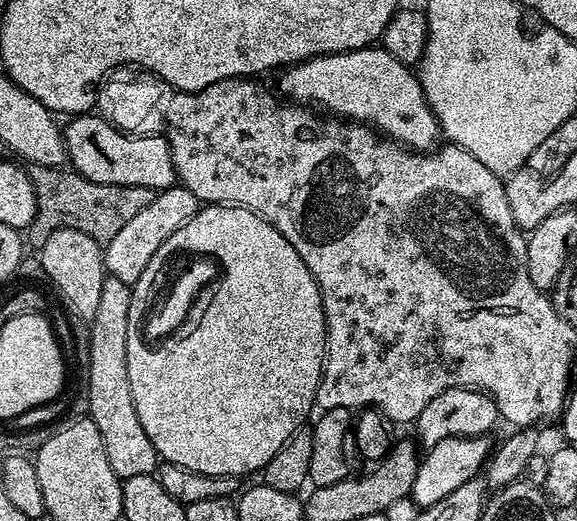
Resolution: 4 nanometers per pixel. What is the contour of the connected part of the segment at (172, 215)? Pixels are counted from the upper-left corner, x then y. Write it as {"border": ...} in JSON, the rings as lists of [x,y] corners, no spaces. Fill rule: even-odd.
{"border":[[[179,185],[167,187],[165,191],[156,194],[154,201],[150,201],[150,205],[146,205],[146,209],[141,209],[116,234],[114,241],[110,241],[103,248],[105,272],[111,278],[123,283],[136,284],[138,277],[142,277],[146,265],[150,265],[150,257],[154,257],[154,253],[158,253],[158,249],[162,249],[162,241],[166,241],[166,237],[170,237],[170,233],[178,233],[178,229],[182,229],[182,225],[186,225],[186,221],[190,221],[196,216],[201,206],[200,199],[194,197],[194,193],[190,193],[190,189]]]}

